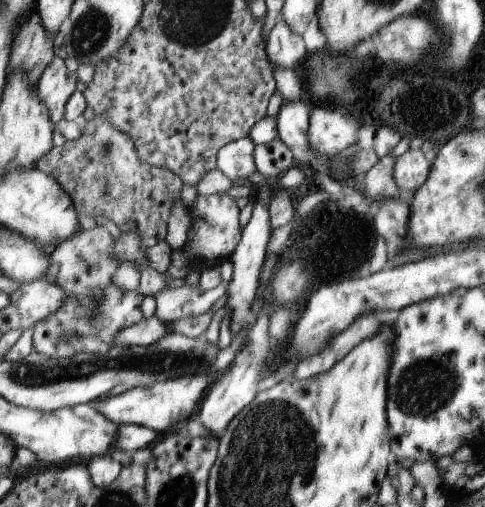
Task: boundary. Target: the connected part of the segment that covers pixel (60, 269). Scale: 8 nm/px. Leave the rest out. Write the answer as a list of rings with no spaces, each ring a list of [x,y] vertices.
[[[96,225],[92,230],[80,228],[51,254],[46,280],[59,285],[67,292],[67,298],[60,311],[35,324],[33,346],[39,354],[61,358],[72,357],[75,353],[105,354],[114,346],[111,341],[116,332],[144,319],[142,294],[138,290],[122,291],[114,285],[114,274],[120,266],[111,258],[114,244],[110,231]]]

